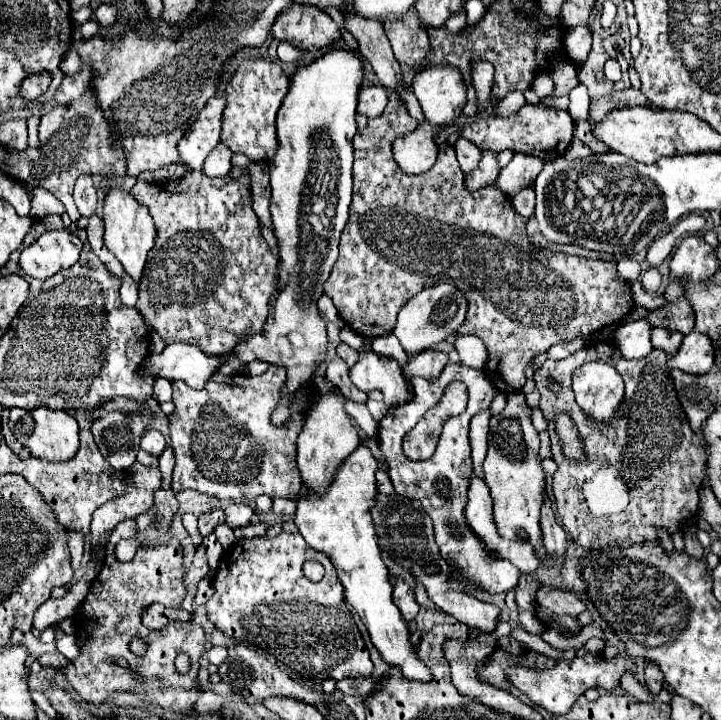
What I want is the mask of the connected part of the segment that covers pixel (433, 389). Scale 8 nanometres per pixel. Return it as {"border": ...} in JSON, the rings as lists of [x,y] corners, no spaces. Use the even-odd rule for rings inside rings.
{"border":[[[447,364],[443,368],[443,374],[435,382],[427,382],[425,378],[413,378],[411,388],[413,388],[413,398],[403,406],[389,408],[385,418],[379,422],[379,430],[377,430],[379,448],[383,452],[383,458],[385,458],[387,466],[389,466],[387,474],[391,478],[393,486],[395,486],[395,492],[405,494],[409,498],[417,498],[423,504],[423,508],[427,510],[427,514],[431,516],[431,520],[435,524],[435,540],[439,544],[443,560],[451,568],[451,580],[453,582],[457,582],[459,576],[465,576],[467,586],[471,584],[473,588],[479,588],[487,594],[507,592],[507,590],[517,586],[519,570],[511,562],[495,558],[495,554],[487,554],[487,548],[483,546],[483,542],[479,542],[479,538],[475,538],[475,532],[469,530],[467,520],[465,520],[467,488],[469,488],[469,478],[471,478],[469,420],[477,412],[489,408],[489,404],[495,396],[495,388],[485,378],[483,370],[475,370],[475,368],[469,368],[469,366],[463,366],[463,364]],[[453,380],[465,382],[465,386],[469,390],[467,410],[445,422],[441,438],[439,438],[437,448],[435,448],[435,454],[429,460],[423,460],[423,462],[407,460],[407,456],[401,450],[403,436],[421,420],[421,416],[433,404],[439,402],[447,384],[453,382]]]}

